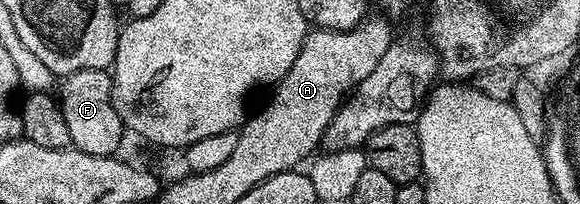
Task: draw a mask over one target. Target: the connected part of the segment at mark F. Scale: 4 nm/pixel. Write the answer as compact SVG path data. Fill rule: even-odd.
M101 68L77 70L62 77L57 88L57 99L61 114L65 114L65 123L69 130L71 147L85 154L98 156L115 156L123 144L125 125L117 106L113 102L112 73ZM63 84L63 85L62 85Z

